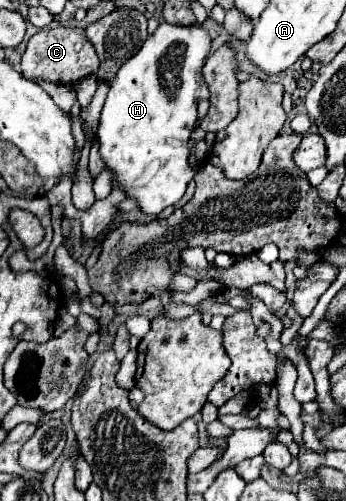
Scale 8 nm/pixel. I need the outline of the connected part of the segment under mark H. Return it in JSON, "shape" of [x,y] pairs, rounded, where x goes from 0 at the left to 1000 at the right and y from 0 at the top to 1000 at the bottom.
{"shape":[[[471,42],[448,58],[448,66],[425,74],[413,94],[373,122],[361,122],[361,130],[350,130],[298,210],[280,277],[292,285],[303,329],[332,341],[332,369],[355,369],[367,389],[402,401],[402,417],[436,433],[465,425],[483,409],[506,409],[529,393],[540,365],[564,349],[564,341],[540,325],[540,281],[569,242],[575,202],[604,198],[604,174],[587,158],[587,134],[604,102],[610,74],[587,50],[488,50],[483,42]]]}

